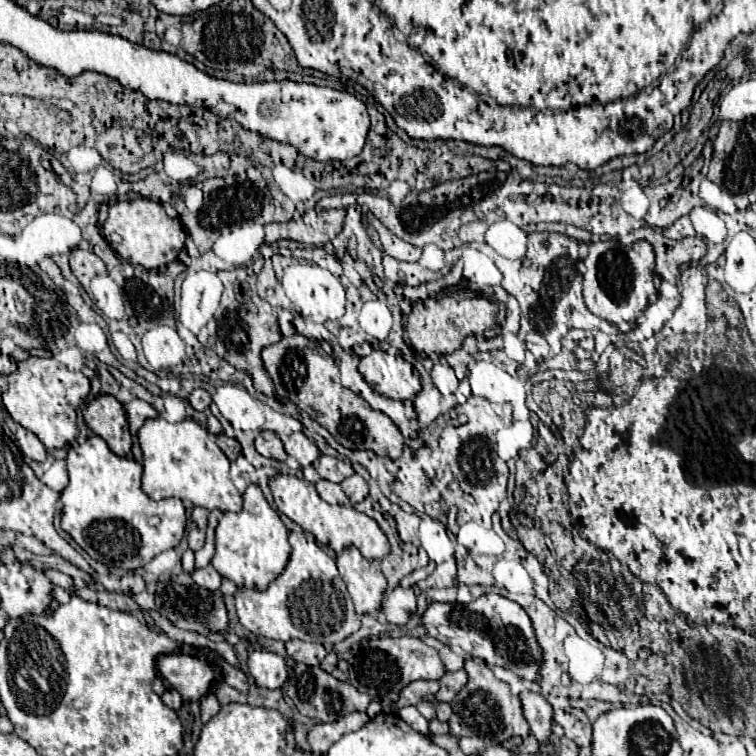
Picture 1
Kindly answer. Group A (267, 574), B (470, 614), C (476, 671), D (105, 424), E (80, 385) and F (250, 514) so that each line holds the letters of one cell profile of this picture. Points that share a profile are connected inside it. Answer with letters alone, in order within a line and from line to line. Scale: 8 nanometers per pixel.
A F
B
C
D
E

